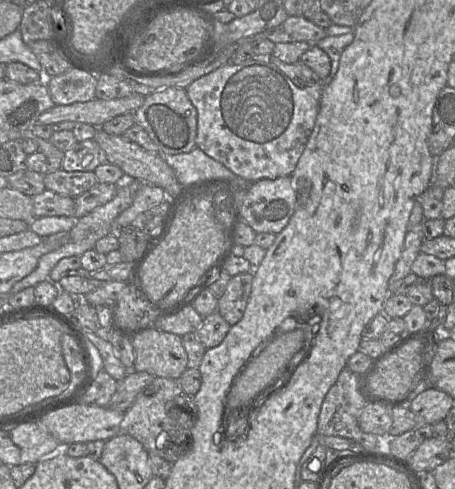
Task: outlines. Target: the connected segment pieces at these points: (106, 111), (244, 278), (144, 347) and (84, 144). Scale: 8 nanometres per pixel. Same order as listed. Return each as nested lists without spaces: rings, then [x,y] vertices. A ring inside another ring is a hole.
[[[132,93],[127,97],[112,100],[94,98],[87,102],[54,105],[39,116],[38,124],[54,125],[59,122],[70,121],[100,127],[118,115],[134,113],[141,106],[145,97]]]
[[[253,272],[232,276],[225,292],[218,298],[217,311],[230,326],[238,323],[243,317],[251,294],[253,278]]]
[[[148,326],[131,336],[131,341],[135,351],[134,370],[179,380],[188,368],[182,336]]]
[[[92,140],[77,142],[64,152],[61,169],[74,172],[94,172],[96,167],[107,162],[107,157],[98,143]]]

